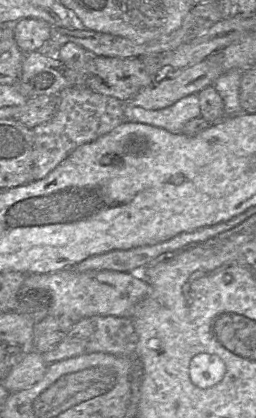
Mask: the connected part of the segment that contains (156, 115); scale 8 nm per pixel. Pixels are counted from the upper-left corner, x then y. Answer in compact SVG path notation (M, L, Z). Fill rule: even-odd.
M198 93L158 110L147 110L132 106L127 101L122 102L124 103L125 121L151 125L174 134L183 133L182 130L188 121L201 116Z

